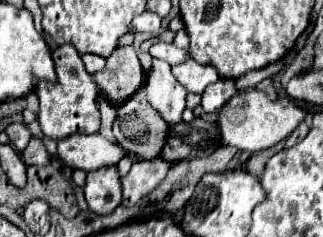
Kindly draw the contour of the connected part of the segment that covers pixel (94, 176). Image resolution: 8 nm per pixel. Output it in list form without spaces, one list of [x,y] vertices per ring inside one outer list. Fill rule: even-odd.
[[[116,166],[88,172],[84,186],[88,208],[96,214],[110,214],[122,202],[122,182]]]

